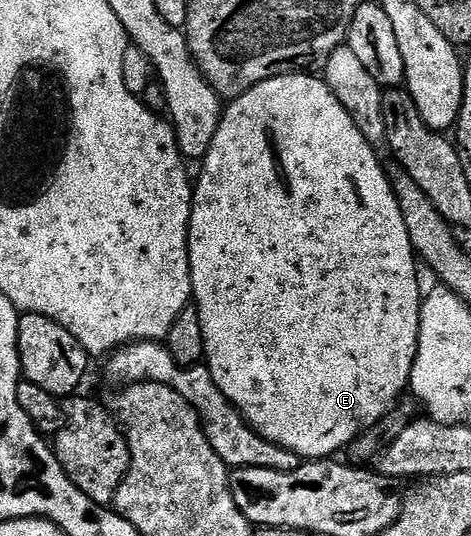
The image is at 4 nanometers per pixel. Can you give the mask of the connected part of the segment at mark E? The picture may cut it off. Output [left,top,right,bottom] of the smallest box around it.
[188,73,422,459]

